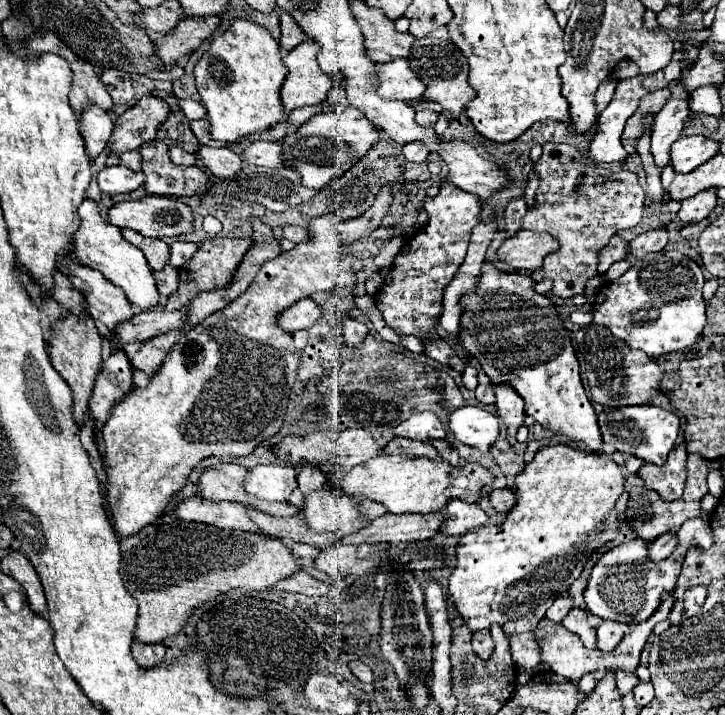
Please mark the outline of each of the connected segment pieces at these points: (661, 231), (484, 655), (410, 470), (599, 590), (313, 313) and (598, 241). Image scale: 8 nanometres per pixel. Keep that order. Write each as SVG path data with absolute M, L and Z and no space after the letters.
M664 226L656 228L656 230L650 230L650 232L644 232L636 240L630 242L628 260L636 262L636 260L644 258L646 254L660 252L660 250L664 250L666 244L668 244L668 230Z
M490 630L474 632L472 634L472 648L482 660L488 660L492 656L492 650L494 650L494 642L492 642L492 636L490 636Z
M376 456L364 464L358 464L344 476L340 474L340 486L346 494L370 498L384 504L392 514L428 514L438 512L452 498L478 502L482 498L482 488L494 482L494 474L482 464L466 464L452 468L444 460L428 460L424 456Z
M642 538L620 544L614 550L606 552L594 566L588 588L584 592L588 612L604 620L616 620L620 624L648 620L656 612L656 606L660 606L660 598L664 594L674 594L686 552L688 542L680 542L670 558L652 562L648 558L648 542Z
M304 298L302 302L296 302L296 306L284 308L278 314L278 326L286 332L306 330L322 320L322 310L312 298Z
M544 144L536 170L540 172L540 186L536 190L538 204L526 212L522 226L524 230L550 232L560 242L558 252L546 256L542 272L554 280L554 296L572 298L584 294L586 282L598 274L598 256L610 238L620 230L634 228L642 220L644 190L638 182L638 174L586 166L580 152L568 144Z

